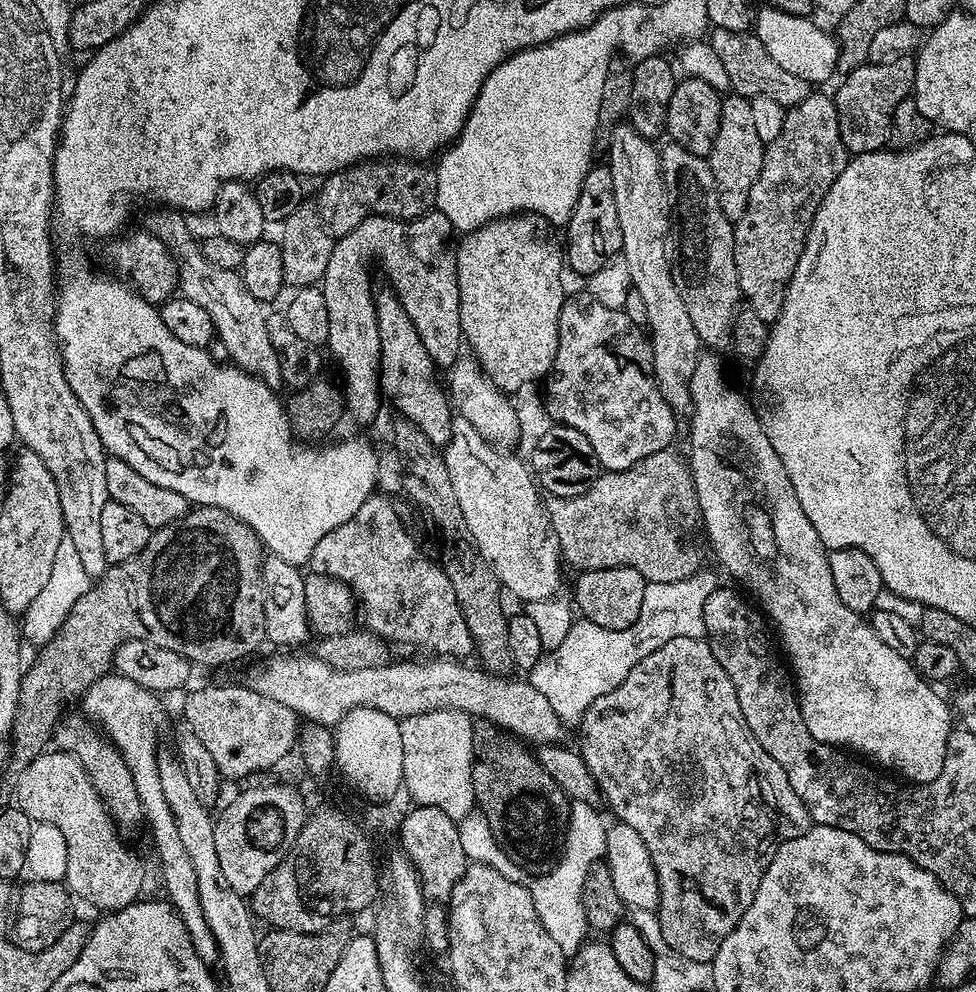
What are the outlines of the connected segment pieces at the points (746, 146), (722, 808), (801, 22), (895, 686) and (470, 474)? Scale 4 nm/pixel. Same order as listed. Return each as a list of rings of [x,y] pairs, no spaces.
[[[725,95],[720,101],[718,134],[706,159],[708,165],[712,167],[722,214],[726,214],[726,218],[730,221],[740,220],[742,214],[746,214],[746,202],[750,202],[750,190],[754,182],[758,182],[758,174],[762,170],[765,147],[754,127],[749,97]]]
[[[670,638],[658,650],[646,654],[630,674],[610,694],[602,694],[584,711],[582,723],[579,725],[584,737],[580,740],[578,751],[584,759],[584,765],[590,770],[596,787],[600,790],[603,803],[612,807],[615,819],[622,824],[628,824],[636,830],[642,842],[649,850],[652,864],[656,867],[658,886],[660,887],[660,903],[658,920],[660,928],[658,935],[665,939],[670,950],[674,950],[682,958],[693,959],[694,962],[709,963],[718,954],[718,946],[738,926],[742,914],[754,902],[754,894],[758,894],[758,882],[762,882],[762,874],[766,874],[766,866],[774,858],[778,848],[781,848],[790,838],[798,838],[810,826],[810,817],[802,798],[794,794],[794,786],[790,786],[790,778],[786,778],[786,770],[758,746],[758,738],[746,726],[742,718],[742,706],[738,706],[738,694],[734,694],[734,682],[730,682],[730,674],[722,670],[722,662],[714,658],[714,650],[708,645],[707,639]]]
[[[767,6],[761,7],[754,16],[754,34],[758,42],[782,66],[782,70],[794,74],[794,78],[802,78],[810,86],[820,86],[823,80],[828,80],[832,75],[837,75],[837,64],[839,62],[839,46],[837,37],[819,28],[815,19],[807,16],[794,16],[782,14],[782,10],[774,10]]]
[[[701,355],[700,360],[694,366],[694,376],[690,378],[690,394],[692,395],[690,419],[692,419],[692,425],[688,428],[688,444],[692,449],[686,452],[686,459],[688,468],[692,471],[692,481],[694,482],[694,490],[696,491],[698,506],[700,507],[703,535],[704,532],[708,535],[708,544],[712,547],[713,554],[720,559],[721,566],[738,583],[745,584],[752,591],[753,597],[751,596],[751,599],[759,605],[763,615],[770,621],[778,640],[778,635],[780,635],[780,640],[784,643],[785,653],[783,652],[783,655],[786,657],[786,660],[786,655],[788,655],[789,661],[787,660],[787,663],[790,665],[790,672],[794,677],[795,687],[798,689],[802,722],[806,726],[806,730],[810,730],[810,734],[814,734],[814,738],[818,742],[831,744],[841,750],[851,750],[853,753],[875,762],[881,769],[893,768],[897,772],[893,773],[905,781],[913,784],[929,784],[931,780],[938,778],[938,774],[942,774],[944,769],[944,755],[946,754],[948,733],[954,727],[953,713],[950,711],[949,705],[947,708],[944,705],[943,698],[936,693],[939,691],[929,681],[923,680],[916,673],[916,668],[912,665],[912,661],[902,658],[902,654],[897,654],[895,650],[890,650],[890,646],[886,646],[878,638],[878,634],[874,634],[871,623],[861,613],[850,610],[843,604],[842,598],[838,598],[838,590],[834,590],[834,578],[830,574],[829,549],[824,547],[822,538],[818,538],[818,530],[814,530],[814,526],[810,526],[810,518],[806,518],[806,514],[798,502],[798,494],[794,494],[794,486],[786,474],[786,466],[782,466],[782,458],[778,458],[778,453],[774,451],[774,446],[770,446],[770,438],[766,438],[766,430],[762,430],[762,422],[756,416],[756,410],[752,406],[751,399],[745,393],[743,396],[724,377],[724,364],[716,356],[719,355]]]
[[[459,418],[453,419],[452,436],[442,451],[450,470],[450,482],[454,482],[454,495],[458,497],[458,506],[462,506],[462,518],[466,518],[468,536],[496,579],[523,602],[553,599],[560,588],[562,553],[542,500],[540,504],[541,493],[529,465],[511,456],[508,453],[511,451],[491,444],[478,430],[474,430],[474,426],[470,426],[470,422]]]

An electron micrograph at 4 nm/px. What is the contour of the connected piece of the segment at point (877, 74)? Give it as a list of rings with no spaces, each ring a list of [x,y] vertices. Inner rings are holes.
[[[903,56],[890,62],[864,63],[840,80],[841,84],[834,91],[838,110],[838,134],[842,134],[842,142],[852,156],[881,151],[889,143],[894,109],[898,102],[912,96],[915,77],[915,59]]]

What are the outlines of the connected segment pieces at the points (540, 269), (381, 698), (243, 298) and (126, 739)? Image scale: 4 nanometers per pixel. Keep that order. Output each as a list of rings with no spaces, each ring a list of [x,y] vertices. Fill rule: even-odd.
[[[513,214],[502,216],[498,220],[492,220],[473,232],[463,233],[462,239],[456,244],[456,261],[458,262],[458,290],[460,291],[460,325],[464,331],[464,338],[471,355],[475,356],[480,364],[480,369],[487,374],[490,382],[498,386],[505,394],[513,394],[519,388],[532,384],[535,380],[543,381],[548,373],[552,371],[552,363],[558,350],[558,318],[566,299],[564,292],[564,272],[566,273],[566,256],[562,251],[562,244],[556,241],[553,225],[546,218],[535,214]]]
[[[315,654],[309,656],[268,656],[261,664],[248,672],[247,687],[253,688],[258,694],[266,694],[266,698],[274,698],[274,702],[282,702],[282,706],[290,706],[297,717],[305,721],[336,726],[344,716],[358,707],[372,707],[384,714],[393,716],[395,720],[405,720],[414,714],[426,714],[430,710],[456,708],[459,712],[467,712],[473,718],[483,718],[491,721],[498,728],[512,734],[515,733],[521,741],[533,740],[533,745],[539,746],[561,739],[560,726],[562,720],[550,706],[544,694],[535,689],[527,679],[512,680],[505,676],[497,676],[485,672],[483,667],[467,668],[467,663],[456,658],[428,658],[425,664],[398,664],[377,666],[374,669],[344,670],[332,669],[326,662],[320,661]]]
[[[169,208],[155,210],[144,226],[176,257],[181,295],[197,303],[209,314],[210,320],[214,322],[217,339],[226,346],[228,357],[235,367],[260,378],[268,388],[279,389],[283,385],[281,367],[278,364],[277,351],[270,342],[267,313],[263,303],[246,289],[239,271],[224,270],[206,260],[201,251],[201,243],[198,238],[194,238],[183,213]]]
[[[109,674],[98,678],[98,682],[94,682],[84,693],[82,712],[122,754],[144,807],[147,827],[152,827],[152,840],[156,843],[156,856],[160,859],[160,872],[164,875],[164,888],[168,891],[167,899],[182,918],[190,940],[194,942],[194,950],[198,950],[205,962],[212,962],[218,956],[216,939],[202,914],[198,877],[194,874],[194,865],[190,862],[189,855],[186,854],[186,846],[182,846],[182,838],[178,836],[178,822],[170,810],[170,802],[166,802],[162,778],[159,777],[156,727],[164,720],[164,708],[160,705],[160,700],[157,693],[138,686],[138,682],[130,682],[130,678],[119,674]]]

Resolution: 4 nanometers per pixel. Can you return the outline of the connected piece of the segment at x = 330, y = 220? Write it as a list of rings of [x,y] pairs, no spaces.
[[[373,158],[367,162],[353,164],[350,168],[343,168],[341,172],[333,172],[323,181],[320,197],[314,200],[314,207],[320,213],[325,228],[333,237],[339,238],[350,234],[354,226],[366,222],[371,216],[385,216],[395,220],[417,220],[426,212],[433,211],[436,203],[436,170],[424,162],[417,162],[407,158]]]

